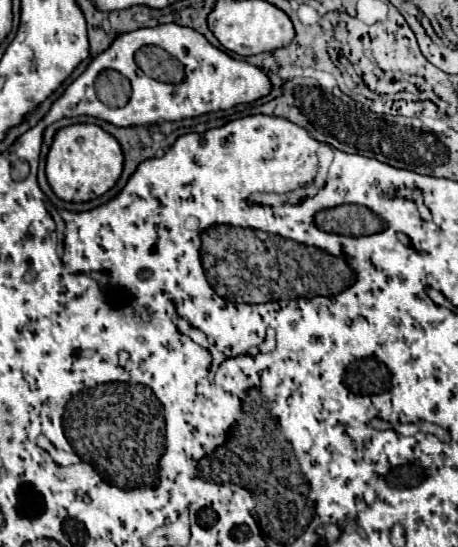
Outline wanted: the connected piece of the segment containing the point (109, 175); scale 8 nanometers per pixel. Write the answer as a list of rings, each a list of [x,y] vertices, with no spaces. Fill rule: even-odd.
[[[69,125],[57,131],[47,155],[47,179],[55,195],[63,201],[85,203],[105,195],[121,177],[123,153],[117,139],[105,133],[99,125]]]

